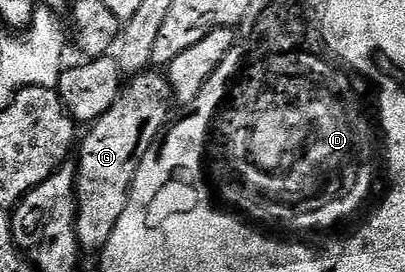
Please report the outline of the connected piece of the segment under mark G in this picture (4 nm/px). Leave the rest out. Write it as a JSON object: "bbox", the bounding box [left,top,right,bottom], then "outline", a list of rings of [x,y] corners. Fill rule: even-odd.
{"bbox":[75,69,173,252],"outline":[[[146,69],[132,75],[122,85],[114,106],[88,127],[90,130],[86,138],[84,135],[80,139],[75,165],[77,239],[82,251],[100,252],[111,240],[111,232],[115,232],[115,224],[119,224],[119,216],[123,216],[123,208],[127,208],[129,203],[129,190],[133,186],[135,172],[147,148],[151,148],[166,129],[170,121],[169,102],[173,101],[173,89],[169,86],[168,77],[156,69]]]}

